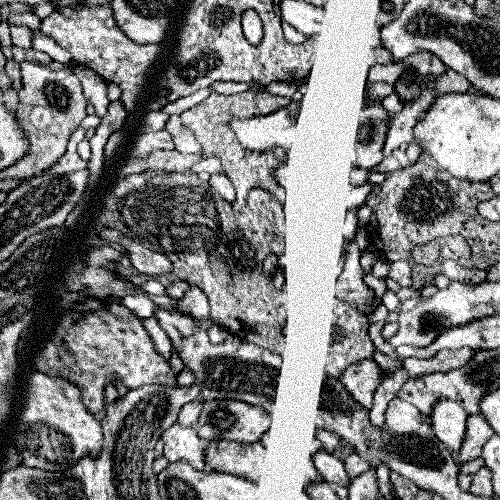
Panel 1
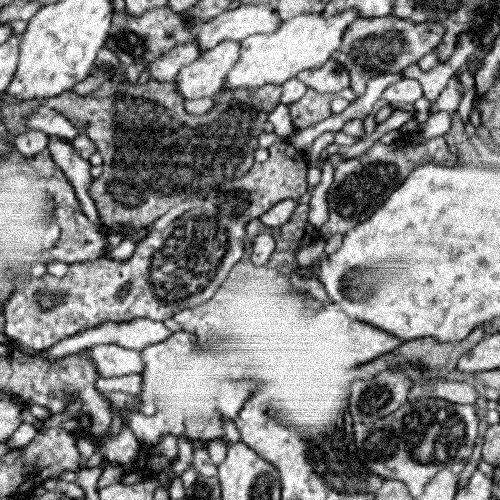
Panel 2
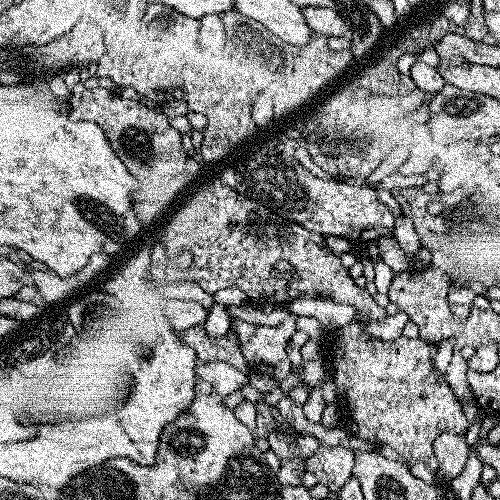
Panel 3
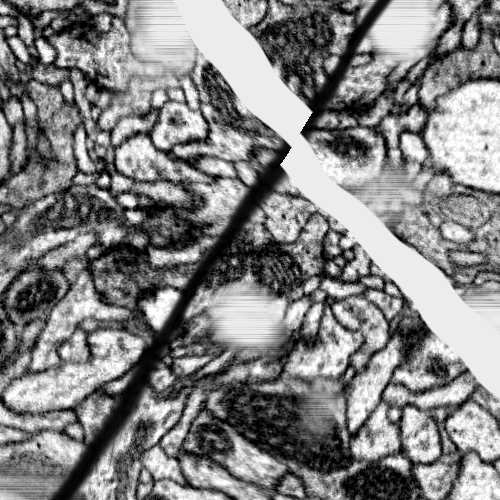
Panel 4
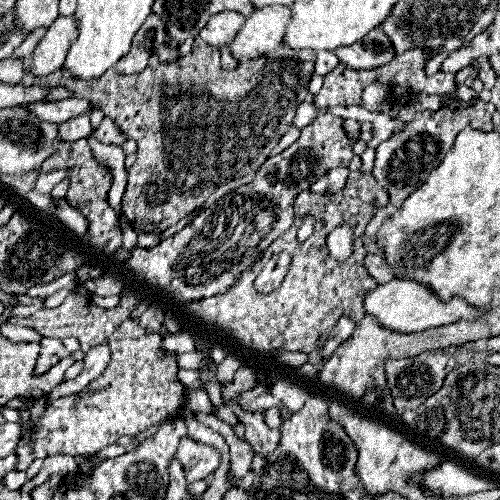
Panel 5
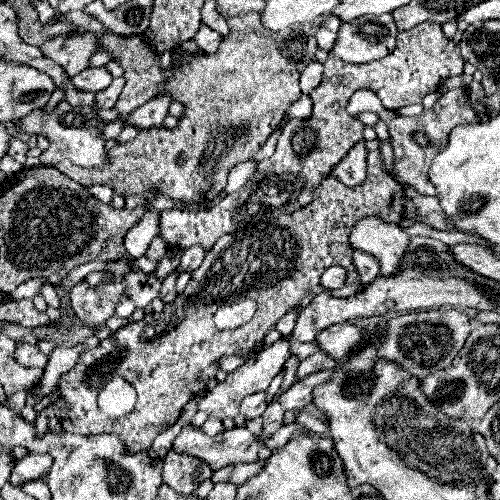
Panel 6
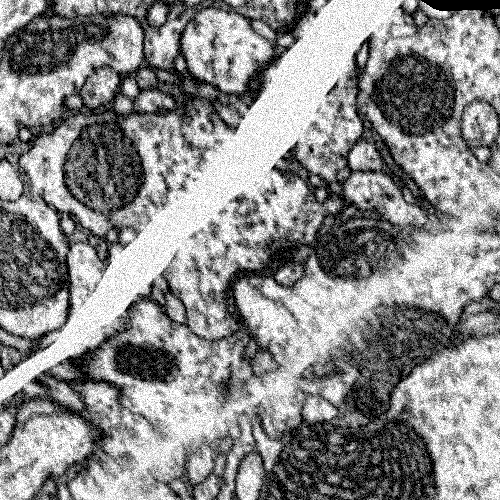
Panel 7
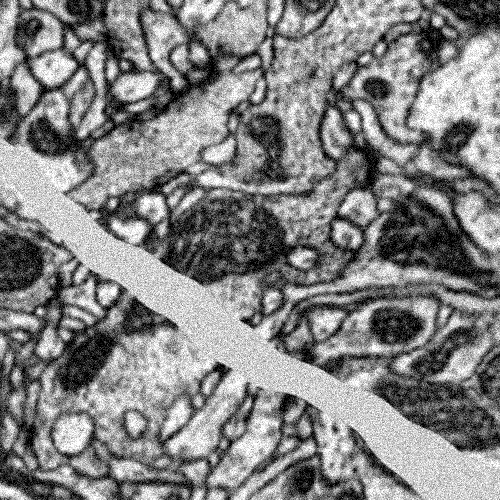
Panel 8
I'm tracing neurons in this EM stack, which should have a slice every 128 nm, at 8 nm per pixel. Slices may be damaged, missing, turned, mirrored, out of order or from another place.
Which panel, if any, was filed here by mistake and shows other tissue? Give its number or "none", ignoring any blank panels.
7

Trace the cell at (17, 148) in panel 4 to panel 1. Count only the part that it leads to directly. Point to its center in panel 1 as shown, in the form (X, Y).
(10, 98)

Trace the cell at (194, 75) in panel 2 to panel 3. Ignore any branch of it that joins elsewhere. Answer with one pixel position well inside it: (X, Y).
(259, 1)

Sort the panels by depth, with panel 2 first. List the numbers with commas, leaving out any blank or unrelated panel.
2, 5, 3, 6, 8, 1, 4

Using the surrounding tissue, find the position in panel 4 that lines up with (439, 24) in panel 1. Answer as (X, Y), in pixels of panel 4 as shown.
(476, 17)

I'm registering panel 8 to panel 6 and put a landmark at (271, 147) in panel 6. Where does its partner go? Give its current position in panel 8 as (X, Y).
(238, 132)

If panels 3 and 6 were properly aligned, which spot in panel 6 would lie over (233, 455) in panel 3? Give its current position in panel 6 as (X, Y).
(277, 466)

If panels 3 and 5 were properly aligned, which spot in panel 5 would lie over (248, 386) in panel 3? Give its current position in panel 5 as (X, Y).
(280, 392)

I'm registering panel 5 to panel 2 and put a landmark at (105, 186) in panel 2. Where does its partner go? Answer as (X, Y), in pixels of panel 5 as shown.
(138, 181)

